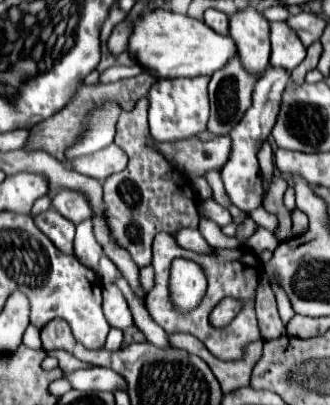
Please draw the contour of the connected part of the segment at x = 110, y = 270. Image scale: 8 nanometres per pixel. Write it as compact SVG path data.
M103 255L97 267L97 277L101 283L115 283L117 279L121 279L121 271L117 269L117 265L113 265L113 261L109 261L109 257Z

